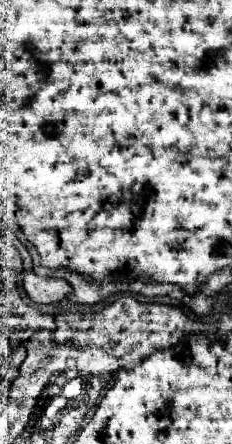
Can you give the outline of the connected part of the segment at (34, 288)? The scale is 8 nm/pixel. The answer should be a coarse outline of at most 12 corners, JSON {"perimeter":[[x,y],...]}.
{"perimeter":[[24,274],[34,304],[56,304],[72,288],[60,278]]}

